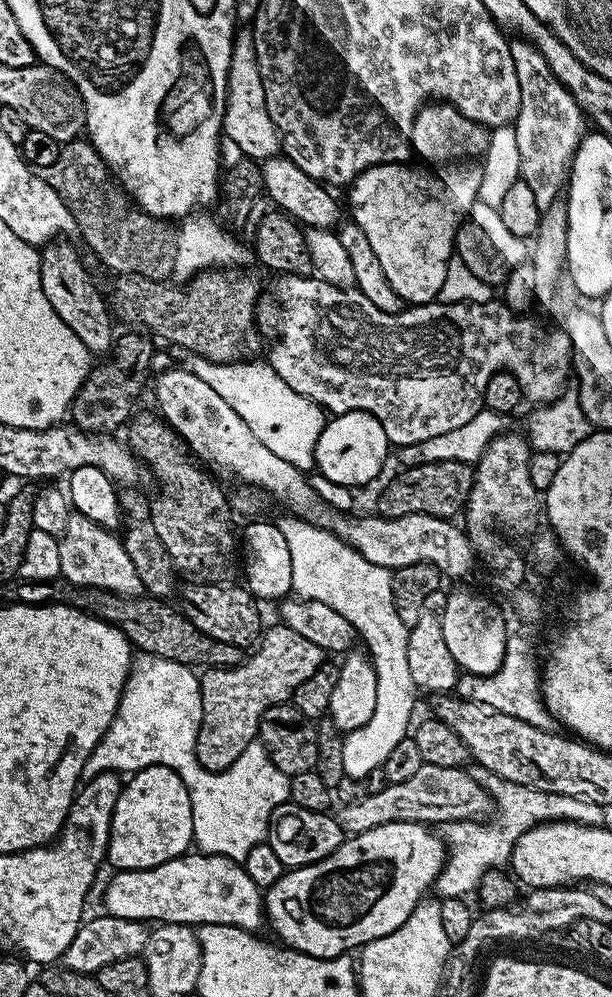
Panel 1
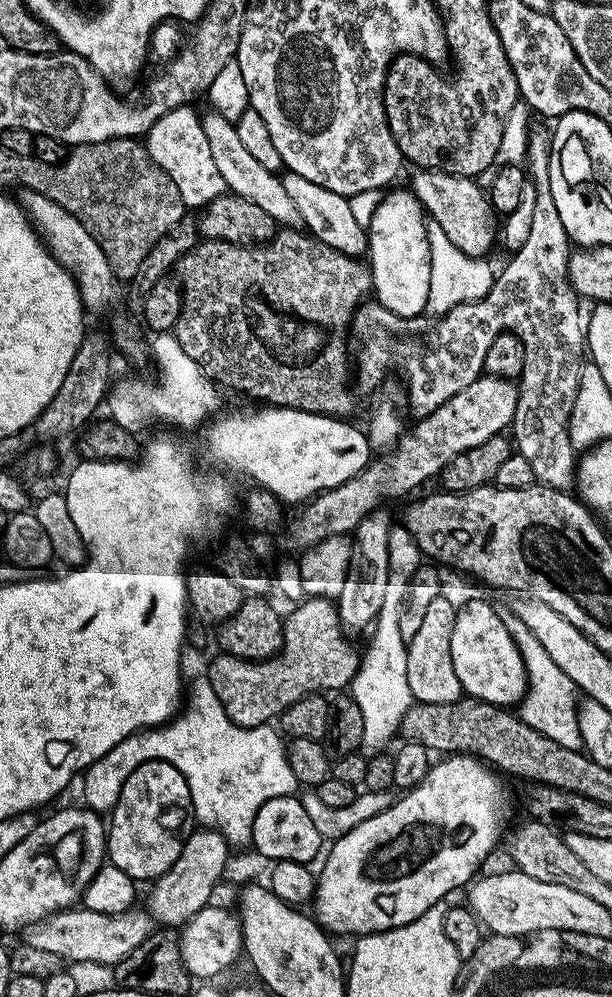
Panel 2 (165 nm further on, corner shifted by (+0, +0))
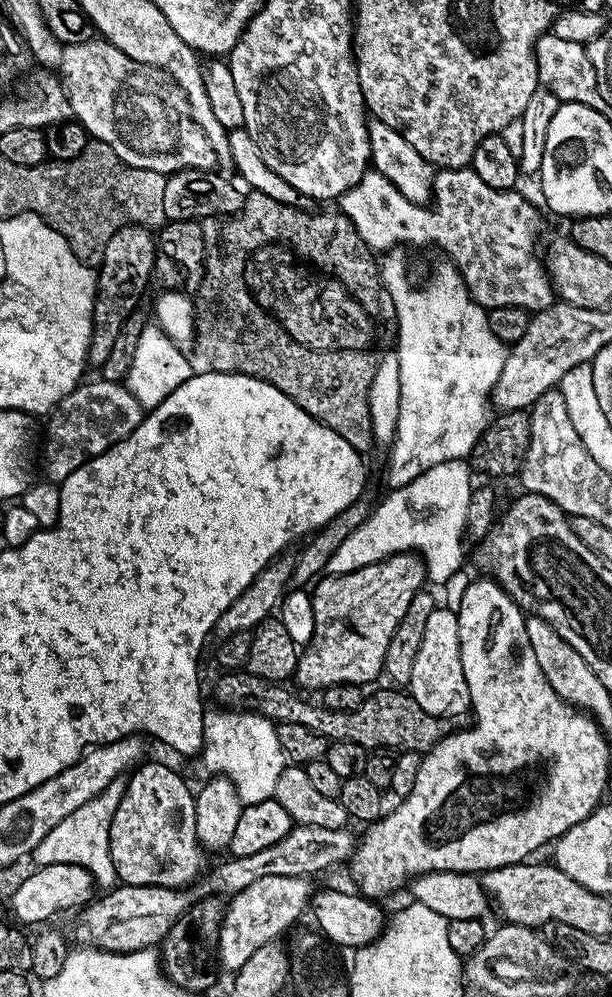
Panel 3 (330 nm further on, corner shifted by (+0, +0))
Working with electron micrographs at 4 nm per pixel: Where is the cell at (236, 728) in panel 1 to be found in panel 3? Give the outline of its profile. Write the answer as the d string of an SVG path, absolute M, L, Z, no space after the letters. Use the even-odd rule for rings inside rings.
M412 552L398 553L387 560L364 565L346 574L321 575L310 588L314 606L314 634L310 642L303 645L302 651L297 655L295 683L300 683L301 689L317 688L317 690L323 690L335 684L368 686L376 675L379 677L383 673L390 638L394 638L394 630L398 630L398 622L402 622L402 614L406 614L414 594L422 591L425 584L424 563L419 555Z

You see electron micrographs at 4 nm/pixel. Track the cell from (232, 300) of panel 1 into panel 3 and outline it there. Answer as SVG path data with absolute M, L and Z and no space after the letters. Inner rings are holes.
M249 191L244 198L244 209L236 215L226 216L206 216L203 217L204 241L206 242L206 256L204 257L204 277L199 292L194 296L194 307L196 310L196 338L194 341L195 351L200 351L204 355L204 360L209 369L214 372L229 372L230 374L242 374L243 376L253 376L286 394L306 414L323 416L324 425L330 429L339 428L340 434L347 437L346 442L354 446L354 450L361 454L367 454L374 448L372 438L372 427L370 426L370 382L374 382L374 370L380 367L390 345L396 338L396 314L395 306L391 301L390 294L387 293L386 286L380 277L380 267L373 249L368 244L362 242L358 230L348 221L348 217L339 211L333 212L310 212L307 207L297 207L286 205L275 201L267 194L258 191ZM336 254L336 264L350 264L352 262L352 288L340 280L340 276L332 274L330 270L324 270L322 266L314 266L312 258L318 260L320 264L332 266Z

